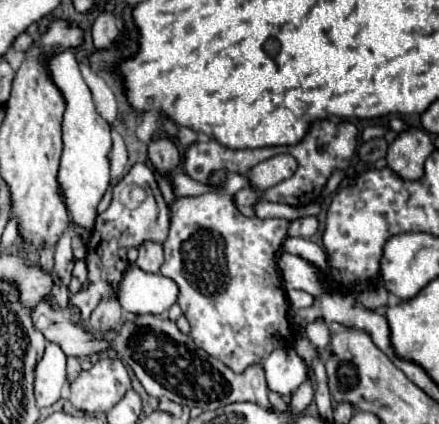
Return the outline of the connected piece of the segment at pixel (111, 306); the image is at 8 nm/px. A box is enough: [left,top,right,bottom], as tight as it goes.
[89,298,121,334]

